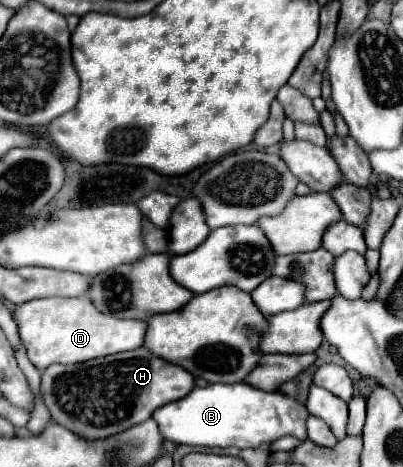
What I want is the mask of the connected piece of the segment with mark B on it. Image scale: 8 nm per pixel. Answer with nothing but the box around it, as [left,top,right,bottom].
[152,382,306,448]

